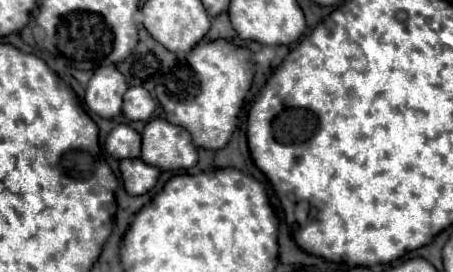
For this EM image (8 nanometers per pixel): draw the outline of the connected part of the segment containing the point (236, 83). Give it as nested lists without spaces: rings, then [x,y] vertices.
[[[225,38],[199,42],[183,56],[185,62],[177,62],[169,82],[157,86],[157,98],[167,114],[167,120],[189,130],[195,146],[219,150],[229,142],[237,126],[237,114],[253,82],[253,66],[249,58],[251,50],[235,46]]]

